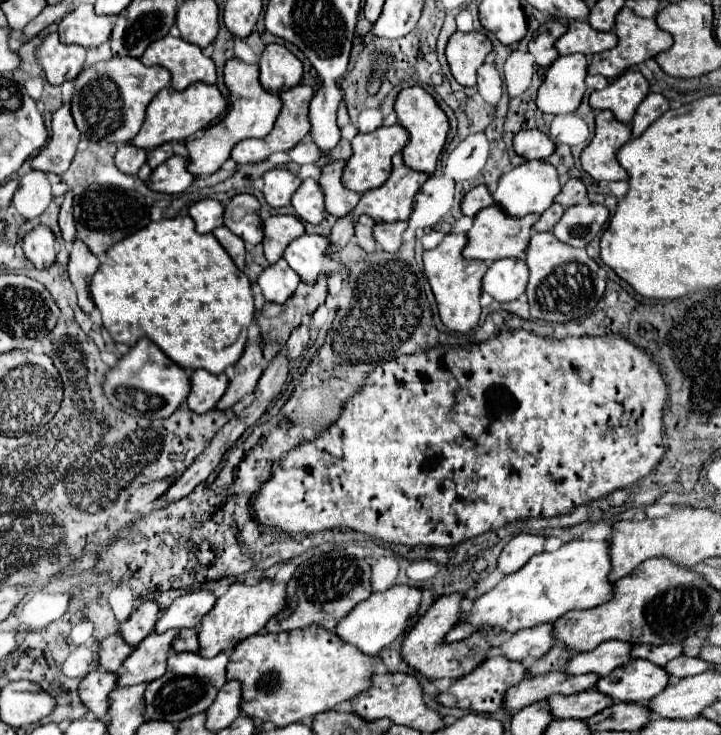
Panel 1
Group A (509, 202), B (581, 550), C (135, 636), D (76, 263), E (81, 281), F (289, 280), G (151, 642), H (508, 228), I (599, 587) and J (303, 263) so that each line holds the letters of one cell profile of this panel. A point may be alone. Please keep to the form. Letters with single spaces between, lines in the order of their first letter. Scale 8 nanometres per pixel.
A
B I
C
D E
F
G
H
J

